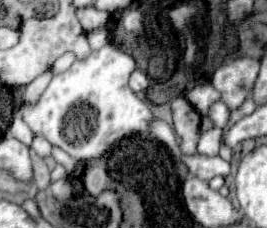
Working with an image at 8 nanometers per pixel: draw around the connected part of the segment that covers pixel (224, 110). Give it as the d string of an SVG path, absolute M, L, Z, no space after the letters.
M217 101L211 109L209 109L209 113L207 113L207 117L217 125L217 127L225 127L227 125L227 121L229 121L229 107L225 105L225 103L221 103L221 101Z

